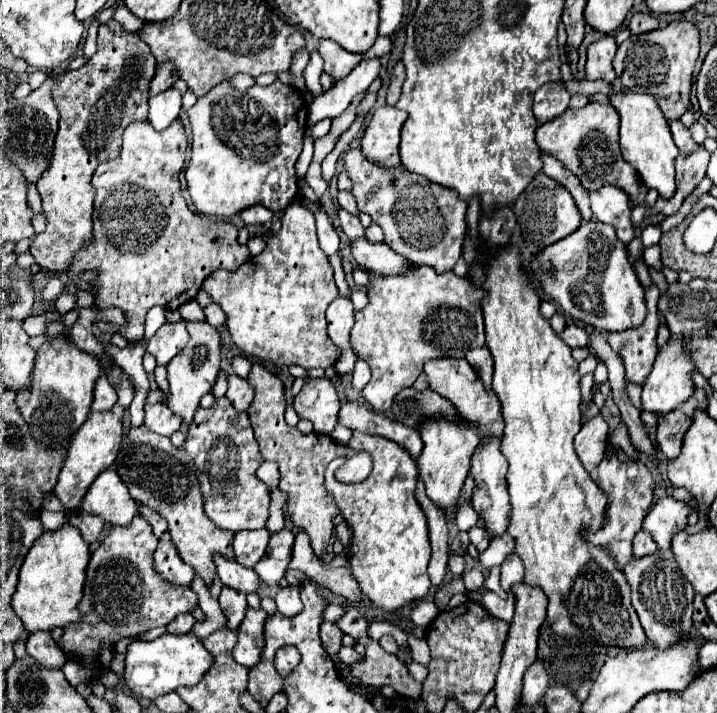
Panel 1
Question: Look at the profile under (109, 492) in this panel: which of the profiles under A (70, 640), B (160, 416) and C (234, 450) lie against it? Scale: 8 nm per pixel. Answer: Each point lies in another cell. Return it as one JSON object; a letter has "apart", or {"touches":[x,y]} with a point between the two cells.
{"A":{"touches":[127,524]},"B":"apart","C":"apart"}

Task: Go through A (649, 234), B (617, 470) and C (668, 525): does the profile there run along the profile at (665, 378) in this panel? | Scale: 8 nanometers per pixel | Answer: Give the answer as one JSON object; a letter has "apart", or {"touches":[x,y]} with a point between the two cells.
{"A":"apart","B":"apart","C":"apart"}

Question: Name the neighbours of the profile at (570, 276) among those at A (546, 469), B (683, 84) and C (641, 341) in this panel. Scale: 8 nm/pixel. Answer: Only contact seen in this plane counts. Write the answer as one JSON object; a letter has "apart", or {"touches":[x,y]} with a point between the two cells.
{"A":{"touches":[525,276]},"B":"apart","C":{"touches":[631,326]}}

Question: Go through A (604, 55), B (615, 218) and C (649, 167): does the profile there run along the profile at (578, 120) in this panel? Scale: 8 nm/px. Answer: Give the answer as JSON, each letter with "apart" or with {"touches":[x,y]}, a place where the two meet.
{"A":"apart","B":{"touches":[616,186]},"C":{"touches":[622,153]}}

